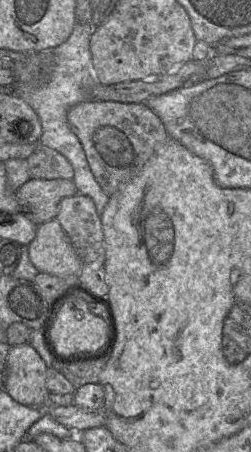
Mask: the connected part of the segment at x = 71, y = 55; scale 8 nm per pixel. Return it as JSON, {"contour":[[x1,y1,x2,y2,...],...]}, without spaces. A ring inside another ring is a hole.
{"contour":[[92,17,91,23,76,22,68,39,52,48,53,65,52,68,49,68,47,80,29,93,20,94,19,97,31,106,40,119,42,125,40,143,58,151,67,158,74,170,73,181,78,193,93,200,96,211,101,218,101,213,107,205,109,197,95,180,80,140,71,130,67,119,71,107,81,102,94,100,91,99,91,89,99,84,93,69,90,52,90,39,93,30]]}

